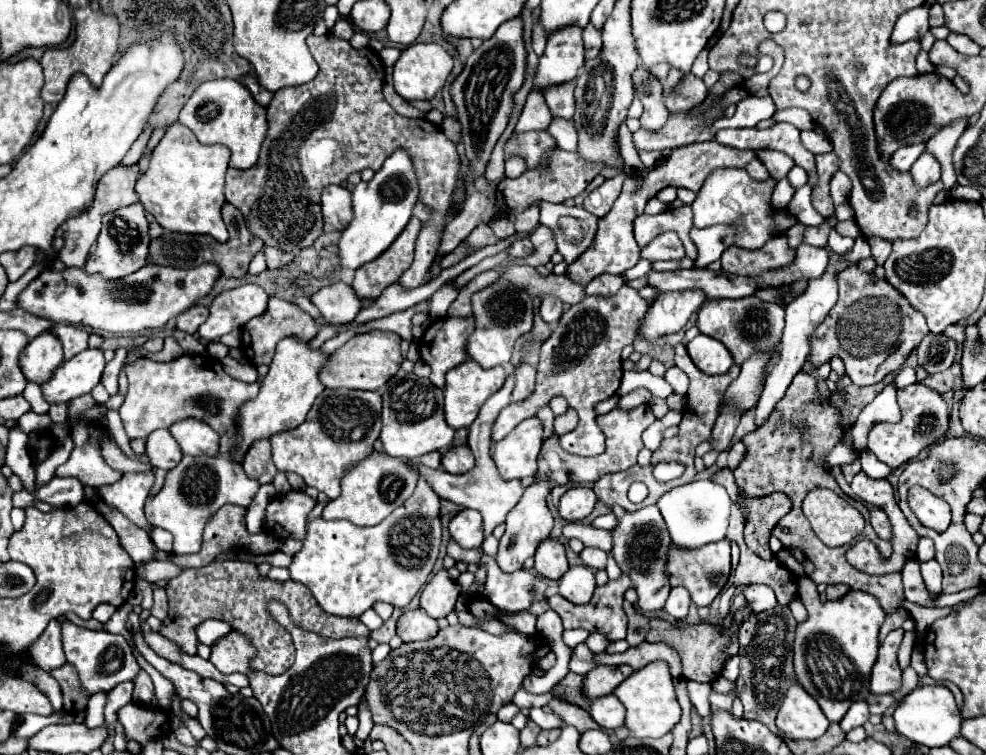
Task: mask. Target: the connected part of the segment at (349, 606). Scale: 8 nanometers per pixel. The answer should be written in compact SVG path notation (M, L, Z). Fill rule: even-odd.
M418 480L418 486L414 494L400 506L396 508L386 520L382 520L376 526L354 526L348 520L334 520L326 522L322 518L316 518L308 526L308 538L306 546L302 546L300 552L294 554L292 564L288 566L290 578L296 582L302 582L320 608L326 614L332 616L360 616L364 610L372 608L376 600L388 602L396 608L404 608L416 592L428 582L428 576L434 568L434 562L438 558L438 546L440 546L440 504L436 492L424 482Z

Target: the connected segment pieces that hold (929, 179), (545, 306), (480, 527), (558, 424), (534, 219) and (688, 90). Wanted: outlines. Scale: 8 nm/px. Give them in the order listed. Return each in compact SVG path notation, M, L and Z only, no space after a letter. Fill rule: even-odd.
M922 154L910 168L910 176L918 188L930 186L932 182L940 180L940 164L932 154Z
M544 298L542 304L540 304L540 318L546 324L554 326L560 320L562 310L564 310L564 304L560 300L556 300L556 298Z
M462 510L450 520L450 536L462 548L478 548L484 540L484 524L478 510Z
M568 408L562 416L556 416L554 420L554 432L556 434L566 434L578 426L578 412L574 408Z
M532 202L524 212L516 216L516 230L530 232L536 226L538 226L538 202Z
M688 74L682 82L682 90L678 96L670 96L666 100L666 108L670 112L686 112L694 106L700 106L708 96L708 88L704 86L704 82L692 74Z

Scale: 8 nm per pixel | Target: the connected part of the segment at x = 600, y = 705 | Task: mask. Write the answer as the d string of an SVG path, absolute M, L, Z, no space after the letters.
M608 694L608 696L596 698L592 702L590 716L600 724L600 728L616 730L616 728L624 726L626 708L622 708L622 704L618 704L618 698L614 694Z

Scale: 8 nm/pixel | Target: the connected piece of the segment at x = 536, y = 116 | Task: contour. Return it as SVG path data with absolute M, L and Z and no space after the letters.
M534 88L530 94L528 94L528 100L524 104L524 110L520 114L520 120L516 124L516 130L514 132L530 132L530 130L546 130L548 124L550 124L552 116L550 116L550 108L546 106L544 102L544 96L542 96L542 90L540 88Z

